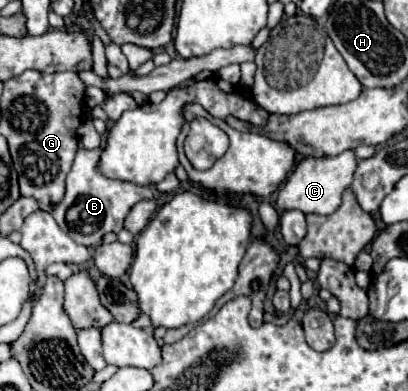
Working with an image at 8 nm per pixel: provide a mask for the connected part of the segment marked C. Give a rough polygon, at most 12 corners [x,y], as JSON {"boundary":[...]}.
{"boundary":[[352,150],[304,158],[280,188],[284,212],[332,214],[352,184]]}

